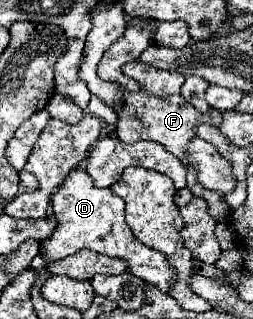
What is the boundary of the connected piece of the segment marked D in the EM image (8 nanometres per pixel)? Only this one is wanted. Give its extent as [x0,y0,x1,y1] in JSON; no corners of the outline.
[40,169,176,293]

